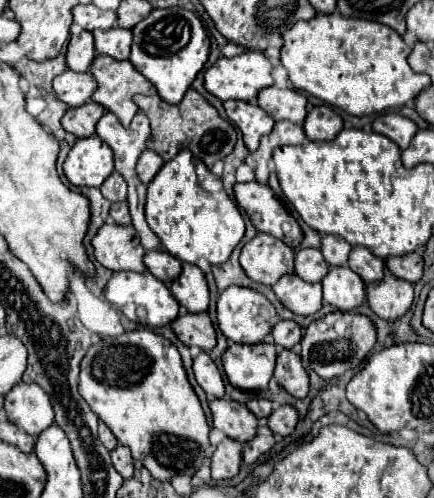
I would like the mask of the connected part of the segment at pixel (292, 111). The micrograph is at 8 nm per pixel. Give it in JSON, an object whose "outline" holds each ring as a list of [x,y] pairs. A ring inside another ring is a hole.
{"outline":[[[268,86],[258,92],[258,106],[274,120],[290,120],[302,124],[306,116],[306,98],[292,88]]]}

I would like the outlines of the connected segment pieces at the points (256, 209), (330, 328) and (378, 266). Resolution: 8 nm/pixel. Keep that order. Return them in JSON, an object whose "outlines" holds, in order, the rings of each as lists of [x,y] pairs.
{"outlines":[[[[258,182],[234,184],[234,198],[258,232],[272,234],[290,248],[300,246],[302,230],[296,218],[276,200],[270,186]]],[[[336,310],[320,320],[314,320],[306,328],[306,334],[302,336],[300,344],[302,344],[302,354],[300,354],[302,362],[310,370],[314,370],[320,378],[328,380],[344,374],[346,370],[356,370],[364,362],[366,354],[376,344],[376,328],[368,316]]],[[[354,246],[348,258],[348,268],[354,270],[364,282],[376,282],[384,276],[384,260],[378,256],[372,256],[368,248]]]]}

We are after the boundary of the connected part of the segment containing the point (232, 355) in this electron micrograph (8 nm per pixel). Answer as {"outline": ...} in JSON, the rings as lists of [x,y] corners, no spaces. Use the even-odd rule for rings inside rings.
{"outline":[[[260,342],[252,346],[230,344],[222,354],[222,366],[228,382],[246,392],[264,392],[274,372],[276,348],[274,344]]]}

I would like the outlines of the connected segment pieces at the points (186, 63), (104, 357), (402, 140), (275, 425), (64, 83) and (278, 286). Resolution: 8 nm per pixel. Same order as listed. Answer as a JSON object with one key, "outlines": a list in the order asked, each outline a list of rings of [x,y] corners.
{"outlines":[[[[184,8],[152,10],[144,20],[140,20],[132,28],[132,34],[132,66],[156,86],[158,96],[164,102],[178,104],[208,60],[210,40],[202,22]]],[[[138,328],[114,338],[102,338],[98,344],[92,344],[80,364],[78,390],[92,412],[112,430],[122,446],[130,448],[132,458],[140,460],[156,480],[170,480],[176,474],[194,476],[208,456],[208,420],[194,388],[186,378],[180,352],[164,336],[154,334],[148,328]]],[[[398,112],[380,114],[380,116],[374,120],[372,128],[374,128],[374,132],[378,132],[378,134],[382,134],[382,136],[388,136],[392,142],[396,142],[396,144],[400,146],[400,150],[408,148],[410,140],[414,138],[414,134],[416,134],[416,130],[418,130],[418,126],[416,126],[410,118],[398,114]]],[[[278,406],[270,418],[268,418],[268,426],[274,434],[278,436],[288,436],[292,434],[294,426],[298,422],[298,412],[292,406]]],[[[66,70],[64,74],[56,76],[56,80],[54,80],[56,98],[62,100],[68,108],[86,104],[94,90],[96,90],[96,80],[90,72],[80,74],[80,72]]],[[[296,274],[282,276],[274,286],[272,286],[278,302],[292,310],[294,314],[308,316],[320,310],[322,306],[322,288],[320,284],[310,284],[300,280]]]]}

